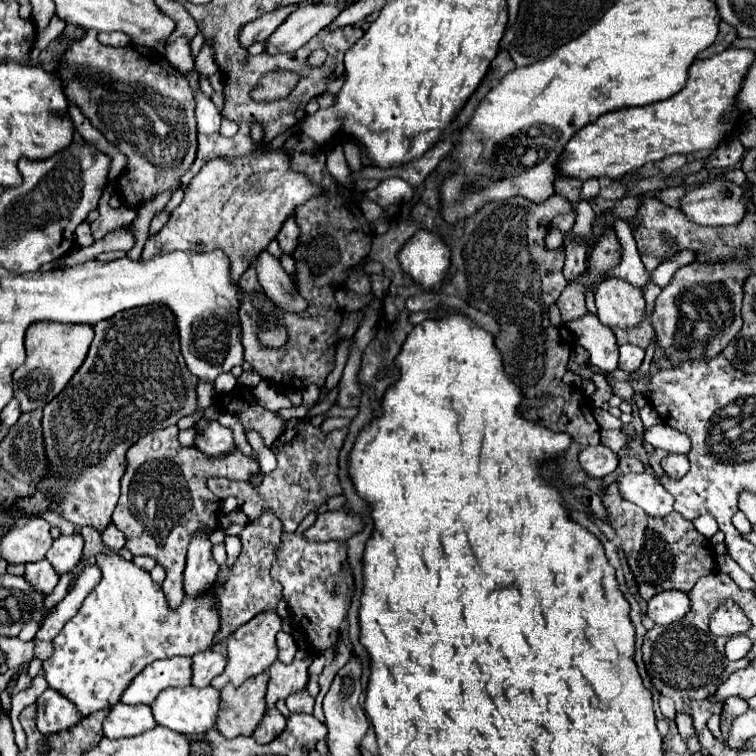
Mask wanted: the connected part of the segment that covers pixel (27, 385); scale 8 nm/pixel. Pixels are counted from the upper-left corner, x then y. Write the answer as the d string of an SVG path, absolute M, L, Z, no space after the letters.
M35 322L27 328L25 348L27 360L13 372L15 398L21 402L21 412L43 408L51 402L71 380L73 372L83 364L93 340L91 324L59 324L59 322Z

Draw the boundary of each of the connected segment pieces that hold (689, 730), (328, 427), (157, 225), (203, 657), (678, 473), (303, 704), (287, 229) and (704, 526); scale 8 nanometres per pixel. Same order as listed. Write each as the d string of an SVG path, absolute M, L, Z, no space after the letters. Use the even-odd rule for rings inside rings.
M677 712L675 722L677 722L677 730L679 730L679 734L681 734L683 740L687 740L689 736L693 736L693 724L691 724L691 716L689 714Z
M329 417L321 424L320 428L324 432L331 432L335 429L347 428L351 423L351 419L343 417Z
M161 210L159 214L155 214L153 216L153 220L151 220L151 228L149 228L149 234L157 234L165 224L167 224L167 220L169 220L169 212L167 210Z
M205 650L195 654L191 658L191 668L193 668L191 684L197 688L209 686L211 680L223 672L223 666L227 666L227 658L215 650Z
M671 454L661 461L661 466L670 478L681 478L690 469L690 463L685 455Z
M303 690L301 694L291 694L285 700L289 712L305 712L305 714L313 714L313 698L309 696L307 690Z
M289 218L289 220L287 220L287 224L283 224L283 228L281 228L281 232L277 234L277 238L275 238L275 240L279 242L281 250L283 250L285 254L289 254L289 256L291 256L291 252L295 250L297 238L299 238L299 226L295 224L295 220L293 220L293 218Z
M699 516L695 522L693 522L693 526L695 526L695 530L699 532L699 534L703 534L705 538L711 538L719 528L717 528L717 524L715 524L715 520L711 518L711 516Z

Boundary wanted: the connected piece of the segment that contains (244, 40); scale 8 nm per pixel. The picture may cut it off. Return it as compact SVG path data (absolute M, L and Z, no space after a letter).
M299 4L283 6L283 8L277 8L277 10L269 12L269 14L263 14L261 18L249 22L249 24L241 30L239 42L241 42L245 48L249 48L253 42L267 40L267 38L277 30L277 26L281 26L281 24L287 20L287 16L289 16L291 12L295 12L297 8L299 8Z

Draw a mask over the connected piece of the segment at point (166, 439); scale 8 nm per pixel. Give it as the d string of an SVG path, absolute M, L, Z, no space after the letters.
M177 426L149 432L127 452L127 468L121 478L121 498L113 512L113 524L125 532L127 548L133 556L153 556L157 564L167 570L167 578L161 586L171 608L177 608L185 596L183 568L191 534L205 526L211 532L217 528L219 498L207 488L207 480L213 476L243 480L257 472L257 460L247 458L239 450L223 458L209 458L197 448L181 446Z

